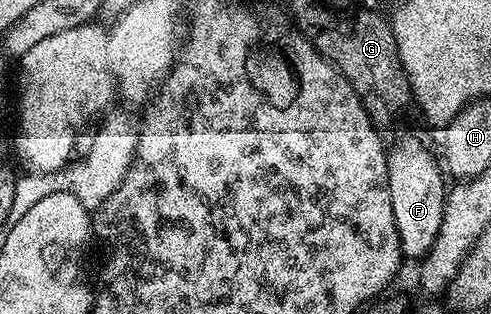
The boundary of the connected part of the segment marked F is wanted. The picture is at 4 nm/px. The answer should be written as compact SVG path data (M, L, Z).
M417 136L399 137L397 143L388 149L387 166L391 210L395 214L395 226L399 230L401 254L402 257L409 259L410 256L417 262L428 256L439 234L439 226L443 226L447 193L447 183L441 177L443 168L438 157L433 157Z

